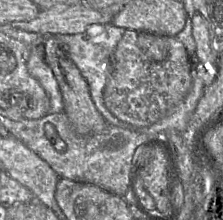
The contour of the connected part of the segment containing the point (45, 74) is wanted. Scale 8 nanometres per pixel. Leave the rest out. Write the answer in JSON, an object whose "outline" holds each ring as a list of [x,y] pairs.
{"outline":[[[43,43],[28,47],[27,69],[29,74],[34,77],[46,91],[50,101],[49,113],[63,112],[64,103],[62,93],[52,69],[45,62]]]}

